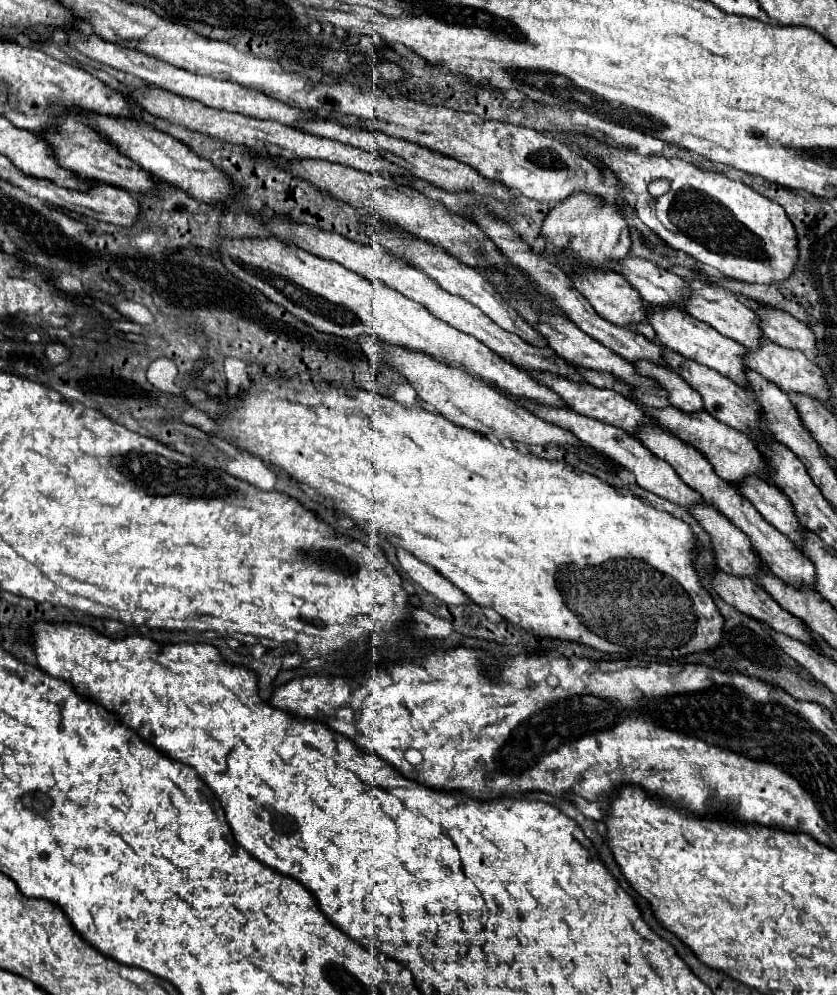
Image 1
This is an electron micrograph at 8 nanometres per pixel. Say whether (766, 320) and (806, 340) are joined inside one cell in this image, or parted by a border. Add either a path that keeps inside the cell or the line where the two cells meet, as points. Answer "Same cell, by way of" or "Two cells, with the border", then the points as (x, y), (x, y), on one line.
Same cell, by way of (790, 325)

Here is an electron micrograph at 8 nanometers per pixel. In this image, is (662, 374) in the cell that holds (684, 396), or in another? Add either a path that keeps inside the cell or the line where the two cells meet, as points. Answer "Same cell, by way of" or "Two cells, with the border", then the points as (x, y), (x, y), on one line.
Same cell, by way of (684, 391)

